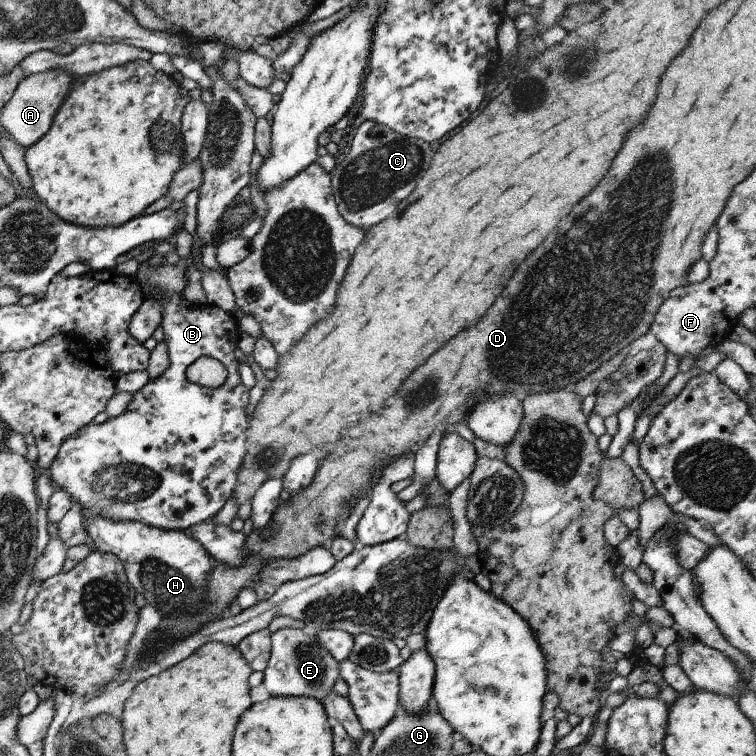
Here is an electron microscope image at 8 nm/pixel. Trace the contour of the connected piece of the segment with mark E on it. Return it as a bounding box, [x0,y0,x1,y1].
[262,627,338,700]

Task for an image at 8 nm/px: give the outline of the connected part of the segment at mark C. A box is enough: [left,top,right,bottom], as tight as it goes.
[330,119,434,229]

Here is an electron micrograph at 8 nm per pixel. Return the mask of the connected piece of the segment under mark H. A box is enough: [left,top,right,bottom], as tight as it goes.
[81,517,217,621]

